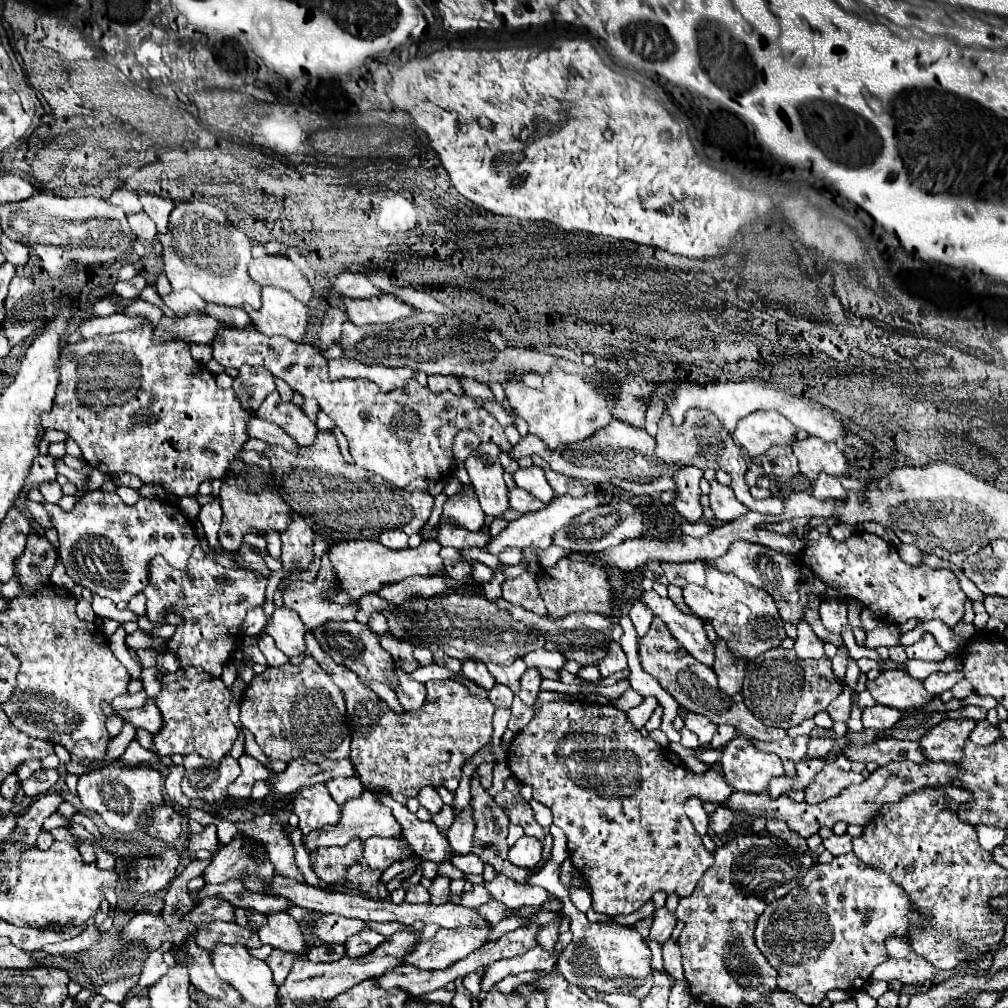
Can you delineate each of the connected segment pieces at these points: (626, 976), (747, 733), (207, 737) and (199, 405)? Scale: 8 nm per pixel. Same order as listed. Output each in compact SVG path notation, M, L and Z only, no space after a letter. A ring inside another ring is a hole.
M568 897L564 899L562 915L568 917L570 931L574 935L556 963L558 971L566 981L578 987L594 987L606 993L628 991L638 999L648 995L652 987L652 953L648 943L640 937L636 929L618 923L590 923L588 917L582 911L578 911Z
M654 615L652 625L648 633L638 641L638 653L640 653L640 663L648 675L652 675L662 689L666 689L680 707L700 713L708 717L714 725L732 725L738 733L742 733L748 739L762 739L762 741L778 741L786 737L786 731L780 727L766 727L762 721L758 721L744 703L734 703L720 687L714 671L710 667L698 663L678 641L674 641L674 635L666 631L666 623Z
M184 667L176 673L164 675L156 703L164 717L162 731L154 735L154 745L160 755L198 753L206 759L220 761L232 749L238 731L228 719L230 693L222 679L208 675L198 667Z
M146 319L142 325L138 325L132 331L126 333L114 333L114 335L96 335L92 339L86 339L76 344L68 344L62 353L60 353L60 365L58 365L58 373L60 373L60 385L54 397L54 405L48 413L42 415L42 427L44 429L60 429L66 435L70 435L78 447L82 449L84 459L98 469L104 475L114 475L118 471L126 471L132 475L138 475L144 483L160 483L166 485L168 491L172 491L178 497L192 497L198 489L198 485L202 481L208 479L222 479L222 475L226 475L226 467L230 467L232 459L242 451L244 443L250 439L248 431L246 431L246 423L250 423L250 419L254 417L254 413L250 411L242 411L242 405L238 403L238 399L234 399L234 391L222 391L216 387L214 383L214 375L200 363L192 359L190 351L186 345L176 345L176 343L164 343L164 345L154 345L152 343L152 323Z

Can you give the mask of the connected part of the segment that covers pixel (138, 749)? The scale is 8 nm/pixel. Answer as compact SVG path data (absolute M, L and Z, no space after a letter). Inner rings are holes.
M133 740L130 742L120 761L126 766L135 766L145 762L146 764L153 764L159 760L151 751L146 750L136 740Z

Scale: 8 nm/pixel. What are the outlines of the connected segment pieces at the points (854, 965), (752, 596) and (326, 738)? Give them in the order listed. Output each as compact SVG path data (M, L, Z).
M846 853L846 855L838 855L834 857L830 863L816 863L814 867L808 869L808 873L804 875L802 881L798 881L788 895L772 901L764 915L758 919L758 925L756 925L756 931L754 931L754 941L756 941L756 947L762 951L762 955L768 959L768 963L778 971L778 985L780 989L784 991L790 991L792 995L796 995L798 999L802 999L806 1005L820 1005L820 1001L826 997L826 991L830 989L850 989L850 991L856 991L856 989L862 989L866 985L866 981L870 979L870 973L876 965L880 965L882 961L886 961L886 939L888 937L900 937L900 939L906 939L910 943L910 925L916 925L916 927L922 927L922 915L918 909L910 907L910 899L908 895L902 891L902 887L898 887L896 883L892 883L882 871L878 869L872 869L872 867L866 867L866 863L862 863L854 853Z
M706 567L706 585L686 585L683 598L692 613L700 615L702 619L710 619L718 637L722 637L734 655L754 659L756 655L778 647L780 641L786 637L782 617L770 595L750 583L738 579L734 573L718 571L716 567Z
M310 655L300 665L286 663L254 675L242 693L240 721L272 759L290 759L290 755L302 751L310 761L344 759L350 755L350 727L346 727L342 691Z

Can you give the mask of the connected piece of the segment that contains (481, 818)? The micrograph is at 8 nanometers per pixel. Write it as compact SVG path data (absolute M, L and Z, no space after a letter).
M474 767L474 775L472 775L472 781L470 781L470 793L472 793L472 801L470 801L470 807L474 809L474 819L476 819L476 841L474 841L474 853L480 855L482 861L490 863L498 873L504 873L506 877L514 879L516 883L528 883L532 875L538 873L538 867L526 871L526 869L520 869L520 867L514 867L514 863L510 863L508 859L508 817L506 813L502 811L500 805L494 803L494 799L486 793L486 789L482 787L480 783L480 775L478 775L478 767Z

